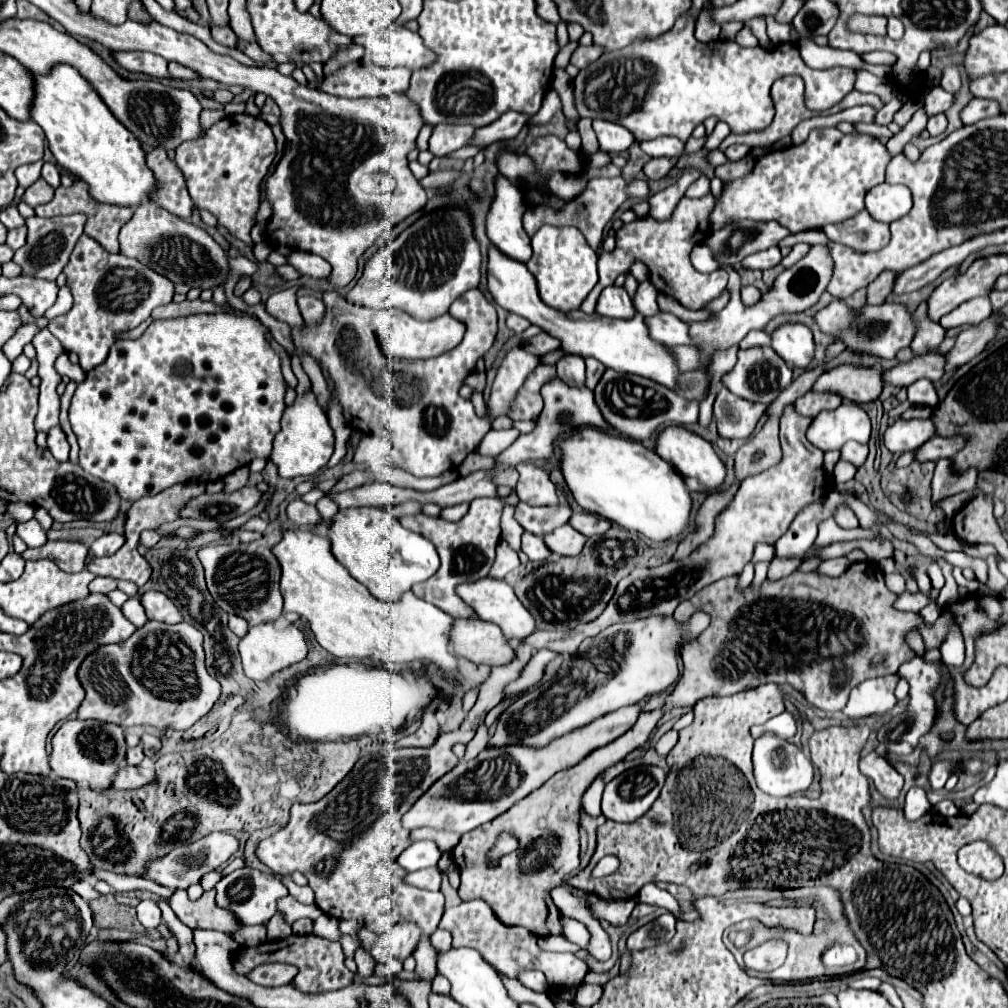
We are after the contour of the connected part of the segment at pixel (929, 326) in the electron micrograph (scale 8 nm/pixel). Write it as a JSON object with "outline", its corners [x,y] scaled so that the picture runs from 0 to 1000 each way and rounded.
{"outline":[[[915,299],[910,308],[908,308],[908,315],[910,315],[910,331],[904,339],[906,349],[920,349],[924,343],[932,343],[938,335],[938,325],[930,319],[924,319],[920,315],[920,299]]]}

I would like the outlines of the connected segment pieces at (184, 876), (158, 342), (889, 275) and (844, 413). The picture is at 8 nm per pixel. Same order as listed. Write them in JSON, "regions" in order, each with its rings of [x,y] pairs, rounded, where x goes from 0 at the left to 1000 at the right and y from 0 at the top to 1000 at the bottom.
{"regions":[[[[211,825],[191,837],[186,839],[178,839],[172,841],[168,847],[154,851],[154,853],[146,853],[144,855],[144,863],[142,863],[142,871],[148,871],[160,879],[166,881],[186,881],[189,877],[195,877],[197,871],[209,863],[215,863],[221,855],[225,855],[233,845],[235,845],[235,831],[223,825]]],[[[195,312],[195,313],[182,313],[182,315],[168,315],[168,317],[152,317],[150,323],[136,335],[136,337],[116,337],[106,357],[100,363],[94,363],[86,369],[86,375],[76,383],[70,403],[68,403],[68,419],[78,437],[78,462],[114,482],[118,494],[126,500],[142,494],[158,490],[174,480],[189,480],[189,478],[213,478],[221,472],[229,470],[231,466],[245,462],[253,454],[267,454],[269,438],[277,427],[279,411],[283,407],[283,377],[277,365],[277,353],[269,347],[267,339],[263,337],[263,323],[257,317],[245,313],[229,313],[229,312]]],[[[886,268],[874,270],[868,276],[868,280],[864,280],[862,286],[860,286],[860,302],[874,302],[874,300],[878,300],[878,296],[884,292],[884,288],[888,284],[888,276],[890,276],[890,270],[886,270]]],[[[834,401],[830,407],[818,407],[811,415],[807,415],[801,435],[807,442],[820,446],[834,446],[838,438],[848,437],[852,440],[860,440],[864,433],[864,417],[860,409],[846,401]]]]}

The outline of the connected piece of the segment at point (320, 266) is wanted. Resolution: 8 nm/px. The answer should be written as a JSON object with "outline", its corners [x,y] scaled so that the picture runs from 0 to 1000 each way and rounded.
{"outline":[[[293,248],[287,252],[287,262],[291,262],[301,274],[311,274],[311,276],[324,276],[328,272],[328,262],[322,260],[318,254]]]}

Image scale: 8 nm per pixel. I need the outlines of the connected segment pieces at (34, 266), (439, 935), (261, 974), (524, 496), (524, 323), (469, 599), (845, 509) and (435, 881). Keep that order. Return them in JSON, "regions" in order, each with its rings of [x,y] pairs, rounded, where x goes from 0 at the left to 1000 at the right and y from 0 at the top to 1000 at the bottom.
{"regions":[[[[70,212],[70,214],[53,214],[53,216],[27,216],[27,240],[21,248],[15,250],[13,260],[21,264],[23,274],[33,274],[41,278],[55,278],[63,264],[68,260],[68,254],[72,250],[72,244],[76,236],[82,230],[84,214],[82,212]]],[[[432,923],[428,933],[430,933],[430,938],[434,944],[441,944],[447,940],[447,927],[441,923]]],[[[263,956],[247,964],[245,970],[259,978],[281,978],[291,972],[291,966],[295,966],[295,960],[289,956]]],[[[517,460],[513,462],[517,474],[513,478],[513,492],[515,496],[527,502],[553,502],[553,484],[545,476],[543,468],[533,464],[531,460]]],[[[505,312],[503,313],[503,323],[511,329],[511,331],[517,331],[519,327],[523,327],[527,323],[527,319],[519,313],[513,313],[513,312]]],[[[479,573],[473,577],[463,577],[453,581],[453,589],[465,599],[469,601],[469,605],[473,607],[473,611],[477,615],[483,617],[491,617],[499,629],[503,633],[513,633],[513,635],[521,635],[525,629],[531,627],[531,617],[529,611],[525,609],[525,605],[521,605],[521,601],[517,601],[517,595],[513,593],[511,585],[501,577],[501,575],[493,575],[493,573]]],[[[830,502],[830,506],[826,508],[826,516],[836,524],[850,524],[852,522],[852,516],[850,516],[850,512],[846,512],[842,502]]],[[[422,861],[412,865],[412,877],[418,877],[418,881],[426,881],[426,883],[436,883],[438,877],[438,865],[436,861]]]]}

